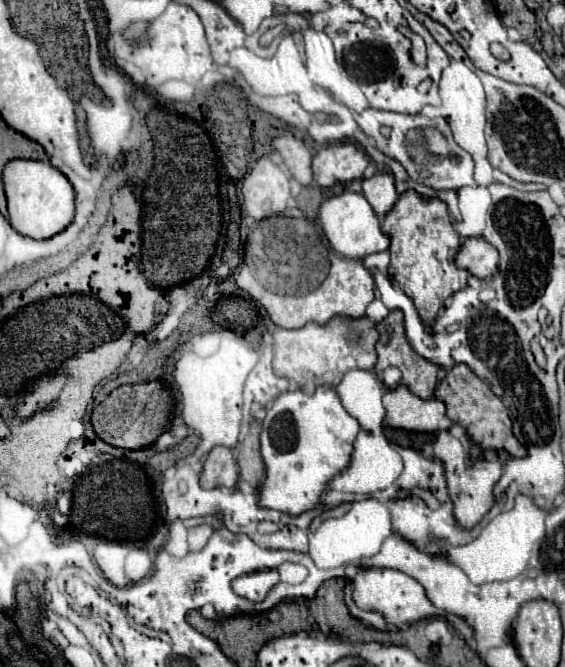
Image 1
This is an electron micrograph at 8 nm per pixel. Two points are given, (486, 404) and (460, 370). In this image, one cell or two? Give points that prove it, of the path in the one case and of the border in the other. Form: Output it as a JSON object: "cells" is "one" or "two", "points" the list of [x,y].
{"cells":"one","points":[[461,384]]}

